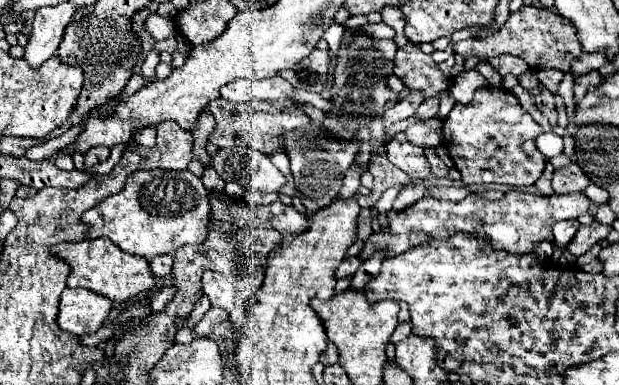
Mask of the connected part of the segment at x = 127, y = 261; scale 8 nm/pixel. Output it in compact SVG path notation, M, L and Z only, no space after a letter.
M85 238L83 242L63 242L53 246L51 252L67 260L67 264L71 264L71 274L67 278L69 288L87 288L101 296L107 296L113 302L115 300L123 302L127 298L147 294L155 286L149 262L145 258L125 254L119 246L115 246L107 238L95 238L95 240Z

